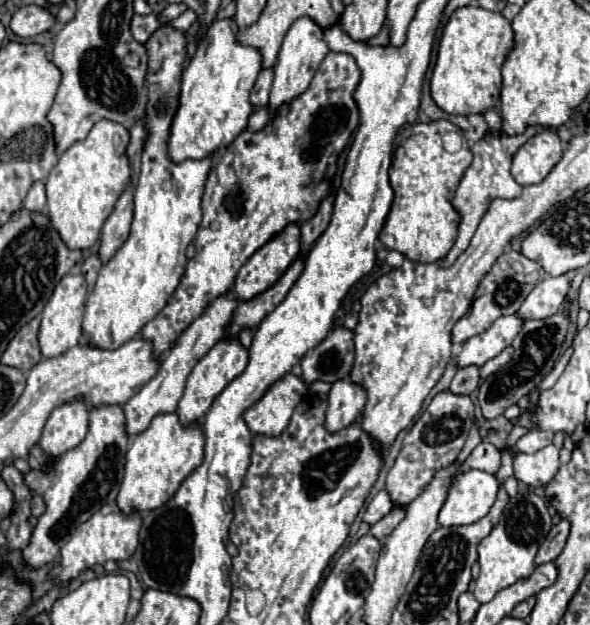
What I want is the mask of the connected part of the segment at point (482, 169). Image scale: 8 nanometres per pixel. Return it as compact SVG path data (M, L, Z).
M528 126L520 136L508 136L504 132L486 132L474 146L472 146L472 154L474 160L468 166L468 170L464 172L460 186L456 190L456 196L452 200L454 208L460 212L462 222L458 228L458 238L452 246L452 250L446 254L444 258L444 266L452 266L454 260L460 256L460 252L464 252L464 248L468 248L470 238L474 236L476 224L480 224L480 216L484 216L484 212L488 210L488 204L494 198L516 198L522 192L522 186L516 184L516 180L510 174L510 166L512 166L512 156L514 152L526 142L530 140L540 128L538 126Z

